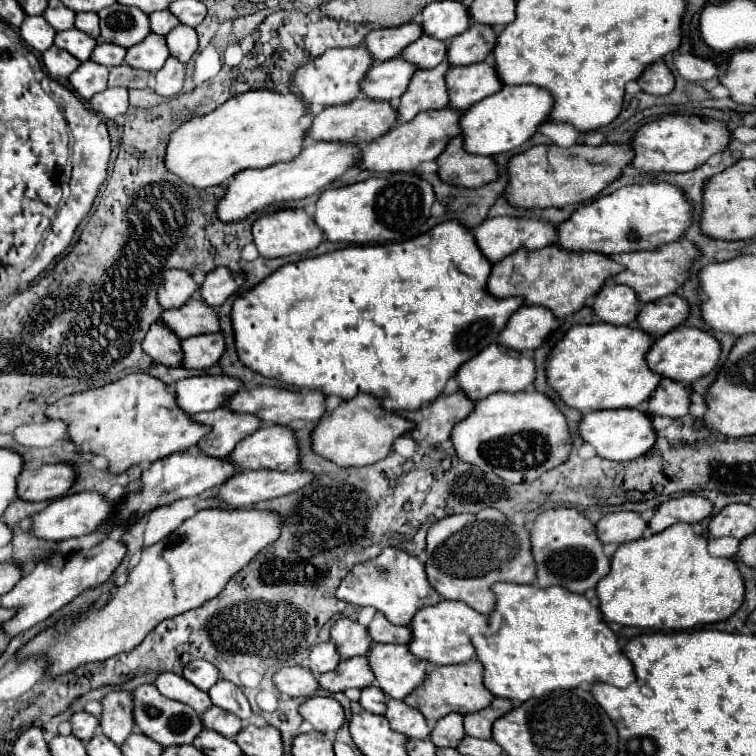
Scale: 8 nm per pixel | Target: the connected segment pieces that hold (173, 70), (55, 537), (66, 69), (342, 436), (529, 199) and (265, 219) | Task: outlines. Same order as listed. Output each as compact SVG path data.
M168 58L166 64L154 74L154 78L156 78L154 90L160 96L176 96L182 92L184 78L186 78L186 66L176 58Z
M98 492L66 494L62 498L52 500L44 510L30 516L30 520L32 520L30 534L36 538L50 540L50 542L58 542L58 540L66 540L66 538L74 538L74 536L82 536L82 534L92 534L98 528L98 524L112 518L112 512L114 512L114 502L108 502Z
M48 48L44 54L42 54L42 60L44 60L44 66L46 70L50 72L50 76L54 78L68 78L78 66L80 62L66 50L62 48Z
M356 396L354 400L342 402L332 414L320 418L310 436L312 452L342 468L370 466L384 460L392 442L410 428L414 428L412 422L396 416L394 412L382 412L382 408L374 404L374 396Z
M556 144L532 146L530 150L514 154L508 160L508 186L502 196L508 200L508 204L520 210L550 206L562 208L566 204L580 204L584 200L594 198L600 190L606 188L606 184L616 180L622 174L622 170L630 164L632 156L634 152L626 144L576 144L572 148L560 148Z
M280 210L260 216L254 226L254 244L264 258L302 254L322 240L320 228L304 210Z

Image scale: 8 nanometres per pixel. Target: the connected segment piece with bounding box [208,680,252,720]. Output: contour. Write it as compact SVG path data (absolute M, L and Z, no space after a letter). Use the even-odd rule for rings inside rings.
M218 680L218 684L214 684L212 690L208 690L208 694L210 694L214 706L220 706L220 708L224 708L228 712L234 712L242 720L246 720L252 714L248 698L230 680Z

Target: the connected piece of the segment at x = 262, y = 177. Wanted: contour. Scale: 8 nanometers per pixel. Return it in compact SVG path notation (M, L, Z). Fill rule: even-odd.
M308 142L304 150L290 162L278 162L262 170L242 170L232 176L226 186L226 194L216 204L216 214L222 222L242 222L254 212L262 212L270 204L302 200L312 196L320 188L328 186L332 180L342 176L348 168L356 166L360 156L358 146L348 144L328 144L328 142Z

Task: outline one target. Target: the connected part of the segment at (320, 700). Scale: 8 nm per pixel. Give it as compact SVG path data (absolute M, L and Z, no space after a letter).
M312 696L300 706L300 714L318 732L330 734L344 724L344 708L332 696Z

